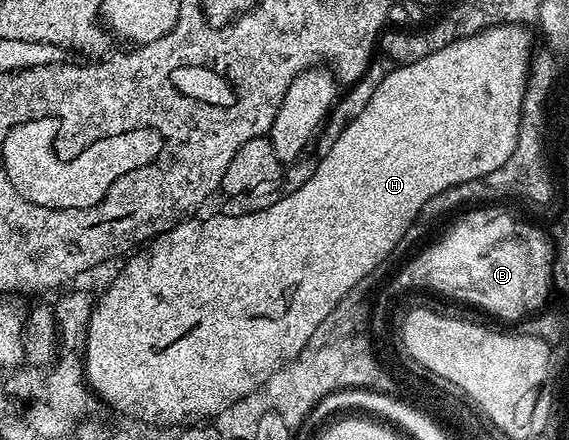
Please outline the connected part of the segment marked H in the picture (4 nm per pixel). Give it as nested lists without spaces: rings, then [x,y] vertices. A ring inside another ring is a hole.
[[[496,23],[491,27],[486,27],[484,31],[480,31],[476,35],[465,36],[461,40],[452,41],[451,45],[446,45],[443,49],[423,57],[423,61],[415,61],[395,68],[391,73],[387,73],[387,77],[383,77],[383,81],[379,83],[379,87],[375,89],[375,93],[371,95],[370,100],[363,105],[363,109],[358,116],[347,124],[339,137],[336,138],[335,143],[323,151],[322,159],[319,161],[317,159],[315,166],[312,168],[310,179],[299,186],[299,189],[291,191],[289,195],[276,201],[275,205],[271,205],[270,208],[265,208],[261,212],[247,213],[246,215],[237,215],[235,217],[223,216],[217,213],[214,214],[214,219],[205,220],[193,219],[197,217],[186,217],[174,225],[170,231],[165,231],[162,235],[155,236],[154,239],[148,240],[144,246],[137,249],[142,249],[142,251],[134,250],[132,252],[134,255],[126,261],[125,268],[110,281],[109,288],[101,296],[96,296],[93,312],[90,313],[90,323],[83,350],[83,375],[88,385],[96,385],[101,391],[101,395],[109,395],[112,403],[127,405],[131,410],[139,412],[144,419],[156,419],[157,421],[163,417],[165,419],[182,419],[184,415],[188,418],[195,418],[199,413],[215,411],[215,405],[219,405],[225,410],[233,402],[237,402],[249,395],[249,387],[256,385],[260,379],[265,379],[265,375],[269,375],[269,371],[273,371],[273,367],[277,367],[277,363],[281,363],[281,359],[289,359],[289,355],[293,355],[293,351],[297,351],[297,347],[301,347],[301,343],[305,343],[305,339],[309,339],[309,331],[313,331],[313,327],[317,327],[317,323],[321,323],[321,319],[325,319],[325,315],[329,313],[329,307],[333,307],[333,303],[337,303],[337,299],[341,299],[342,293],[349,291],[349,287],[353,287],[353,283],[357,279],[361,279],[361,275],[365,275],[365,271],[369,271],[369,267],[373,267],[373,263],[377,263],[377,259],[381,259],[381,255],[385,255],[385,251],[389,251],[389,247],[397,247],[397,235],[401,235],[401,231],[405,231],[406,225],[412,226],[418,222],[419,217],[417,217],[417,214],[421,210],[423,212],[426,210],[430,200],[442,196],[446,188],[452,189],[464,183],[488,180],[489,175],[495,173],[495,169],[503,166],[507,161],[507,157],[511,157],[511,153],[515,153],[515,145],[519,137],[519,125],[521,124],[521,106],[523,105],[523,97],[527,94],[526,87],[530,73],[530,59],[535,50],[535,43],[529,40],[529,31],[528,26],[520,23]]]

